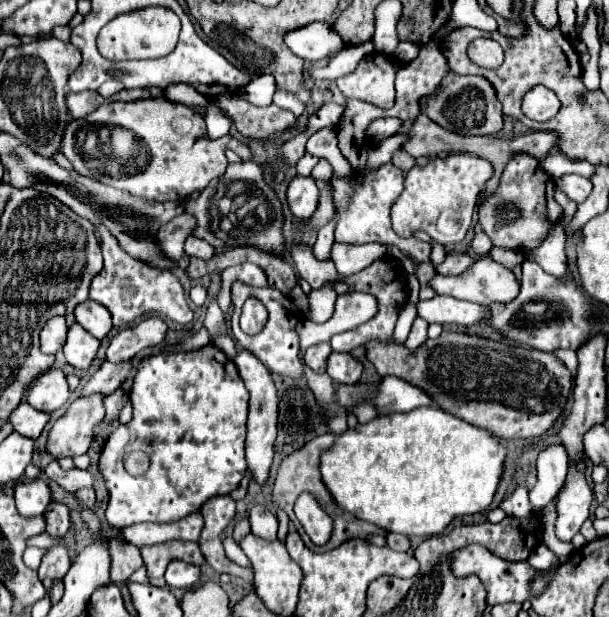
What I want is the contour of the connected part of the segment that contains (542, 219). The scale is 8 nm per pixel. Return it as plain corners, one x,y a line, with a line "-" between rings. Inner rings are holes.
514,154
510,162
506,164
500,184
482,200
478,206
478,222
482,230
490,236
492,244
496,248
506,248
506,250
516,250
516,252
532,252
538,248
544,238
548,236
550,228
562,218
562,206
554,200
554,180
542,170
540,160
530,156
530,154
-
512,202
514,206
520,208
520,218
510,222
504,228
496,228
496,206

